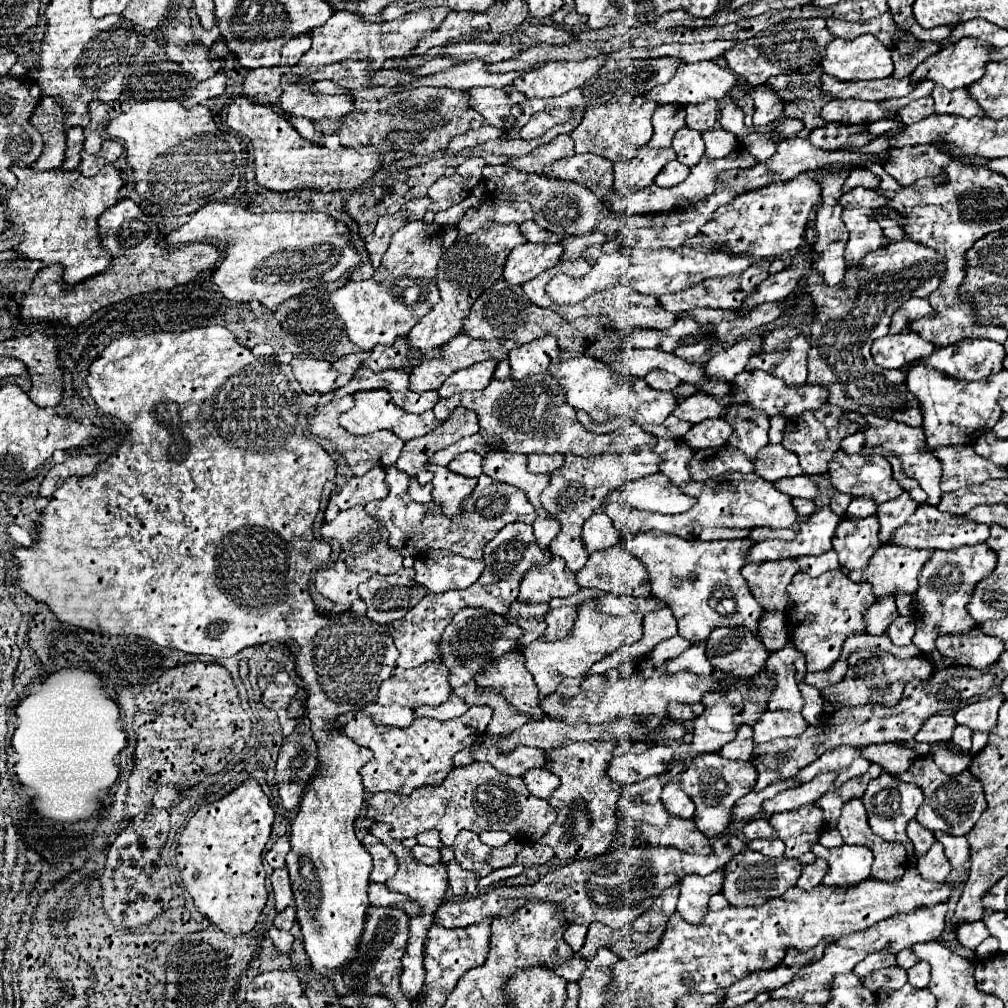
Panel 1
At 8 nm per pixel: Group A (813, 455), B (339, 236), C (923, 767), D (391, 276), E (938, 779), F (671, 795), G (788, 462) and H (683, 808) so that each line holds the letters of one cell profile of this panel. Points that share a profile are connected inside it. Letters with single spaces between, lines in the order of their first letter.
A
B
C E
D
F H
G

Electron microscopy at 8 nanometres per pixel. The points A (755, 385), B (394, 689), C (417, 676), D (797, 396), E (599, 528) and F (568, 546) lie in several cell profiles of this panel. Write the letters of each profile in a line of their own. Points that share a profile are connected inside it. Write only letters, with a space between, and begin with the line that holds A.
A D
B C
E
F

